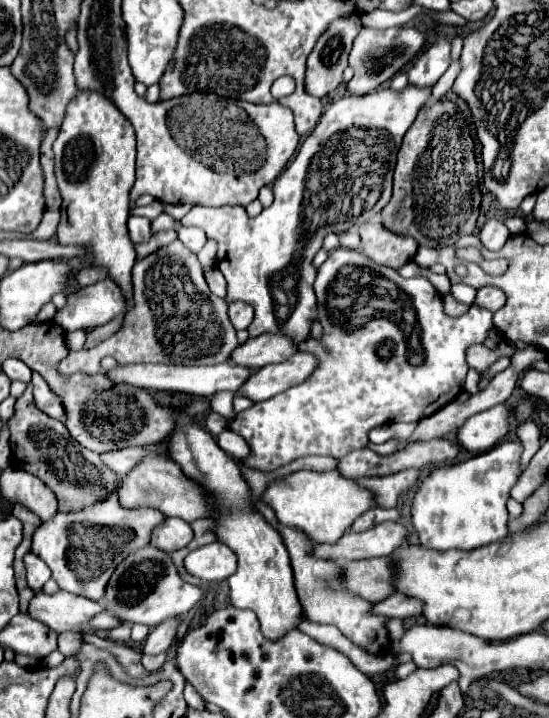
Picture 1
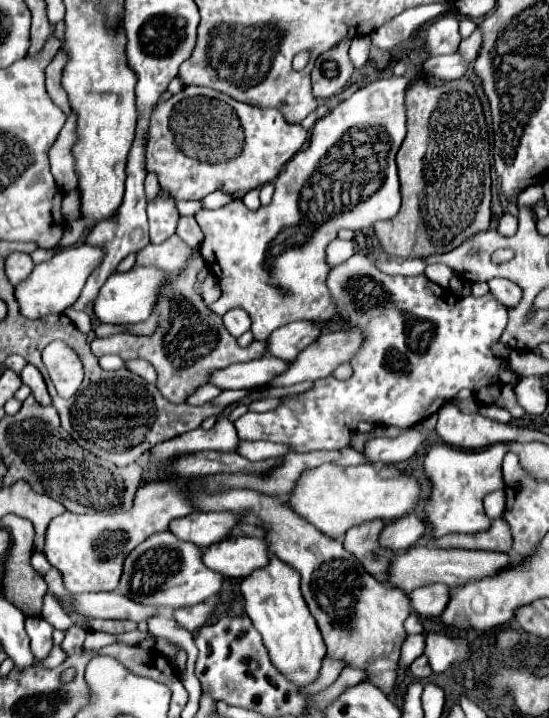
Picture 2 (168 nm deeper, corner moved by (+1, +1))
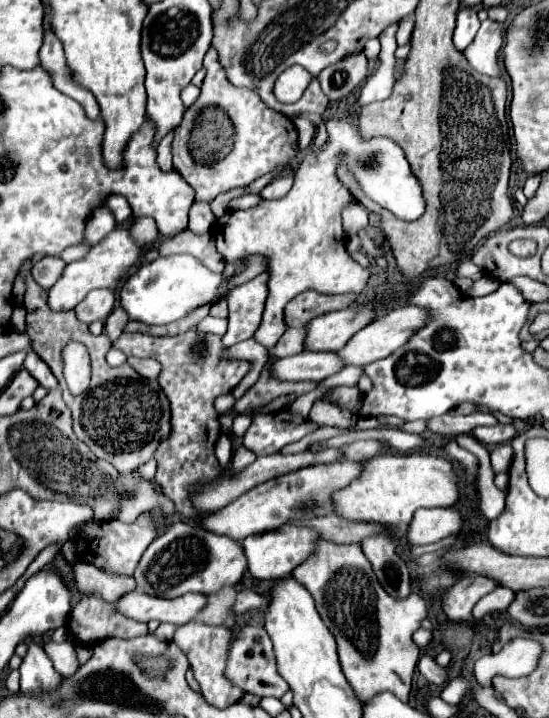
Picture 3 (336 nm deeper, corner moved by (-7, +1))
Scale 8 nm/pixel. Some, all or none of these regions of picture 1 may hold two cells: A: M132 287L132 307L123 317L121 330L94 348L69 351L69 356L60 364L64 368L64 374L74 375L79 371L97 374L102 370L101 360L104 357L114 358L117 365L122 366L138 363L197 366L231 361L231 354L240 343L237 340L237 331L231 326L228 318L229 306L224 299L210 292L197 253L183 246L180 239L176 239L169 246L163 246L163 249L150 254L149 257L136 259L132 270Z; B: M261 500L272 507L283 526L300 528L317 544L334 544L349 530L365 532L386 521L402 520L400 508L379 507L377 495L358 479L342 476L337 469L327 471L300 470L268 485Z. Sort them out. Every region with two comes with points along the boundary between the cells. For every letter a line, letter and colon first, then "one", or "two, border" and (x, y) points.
A: one
B: two, border (378, 507), (373, 507), (362, 513), (349, 529)

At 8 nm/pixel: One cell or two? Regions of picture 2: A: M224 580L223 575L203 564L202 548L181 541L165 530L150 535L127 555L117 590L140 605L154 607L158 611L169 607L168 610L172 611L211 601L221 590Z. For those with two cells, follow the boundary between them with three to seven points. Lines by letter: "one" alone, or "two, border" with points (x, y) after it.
A: one

